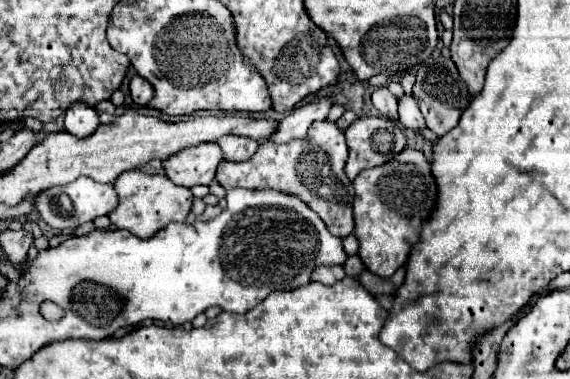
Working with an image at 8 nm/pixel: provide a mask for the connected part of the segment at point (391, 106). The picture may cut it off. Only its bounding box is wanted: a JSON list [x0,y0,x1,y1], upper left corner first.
[371,86,399,120]

